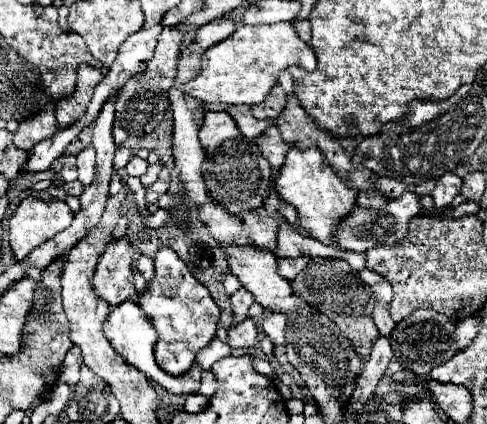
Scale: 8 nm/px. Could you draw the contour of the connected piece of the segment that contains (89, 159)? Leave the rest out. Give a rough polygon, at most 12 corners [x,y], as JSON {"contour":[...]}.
{"contour":[[94,148],[76,154],[78,180],[84,188],[94,178]]}

